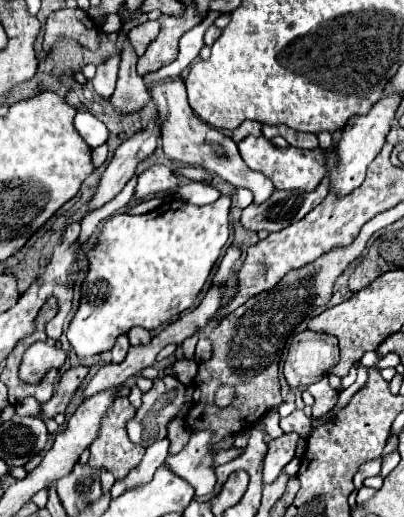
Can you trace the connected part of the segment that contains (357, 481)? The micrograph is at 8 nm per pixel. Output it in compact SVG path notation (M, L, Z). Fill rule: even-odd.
M381 457L362 464L353 478L355 488L359 490L359 488L363 486L364 480L366 478L371 477L375 474L379 474L381 470L381 464Z

